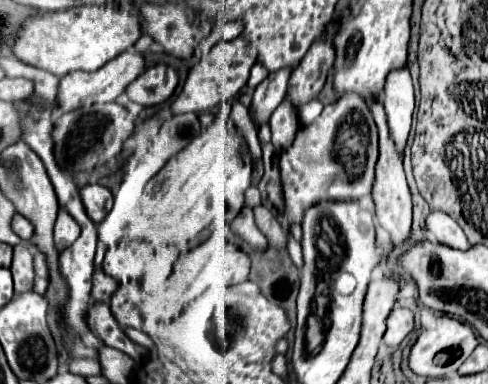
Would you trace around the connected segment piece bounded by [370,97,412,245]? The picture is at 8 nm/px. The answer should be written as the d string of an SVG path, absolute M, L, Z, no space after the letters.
M376 97L370 103L374 121L378 125L380 131L380 157L376 163L376 179L374 179L374 187L372 187L372 201L374 201L374 215L378 225L382 225L390 237L394 245L402 245L408 241L410 231L412 231L412 197L410 197L410 189L406 183L406 175L404 175L404 167L402 167L402 155L398 153L392 137L390 137L390 129L388 129L388 121L386 121L386 113L384 113L384 105L382 101Z

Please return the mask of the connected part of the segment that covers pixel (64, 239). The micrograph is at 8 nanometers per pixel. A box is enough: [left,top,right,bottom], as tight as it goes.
[54,207,80,251]

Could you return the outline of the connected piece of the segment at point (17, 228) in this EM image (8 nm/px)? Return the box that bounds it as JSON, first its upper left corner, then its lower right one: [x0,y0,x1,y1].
[12,213,34,241]

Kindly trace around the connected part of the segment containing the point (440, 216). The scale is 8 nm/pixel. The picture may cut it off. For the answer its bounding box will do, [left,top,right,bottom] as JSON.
[426,211,470,251]

